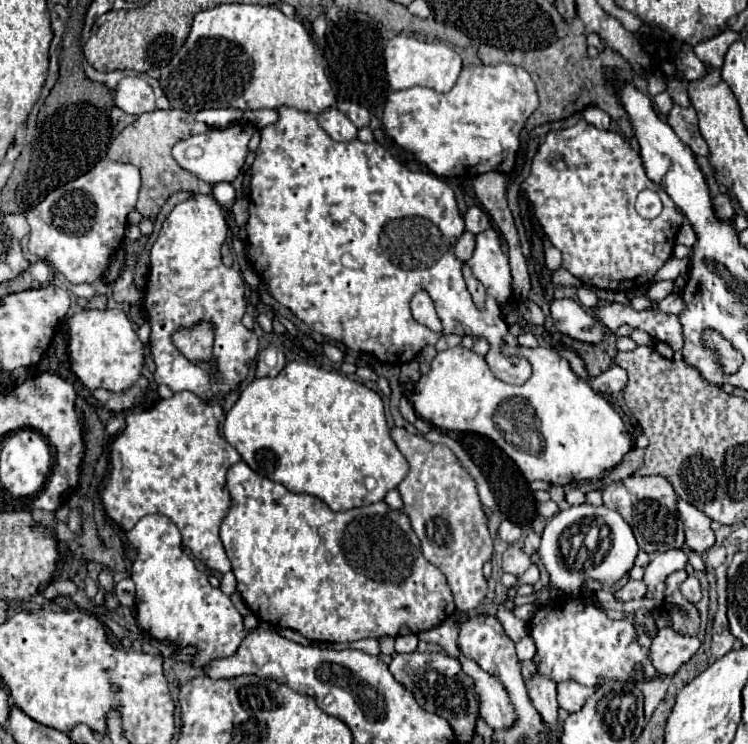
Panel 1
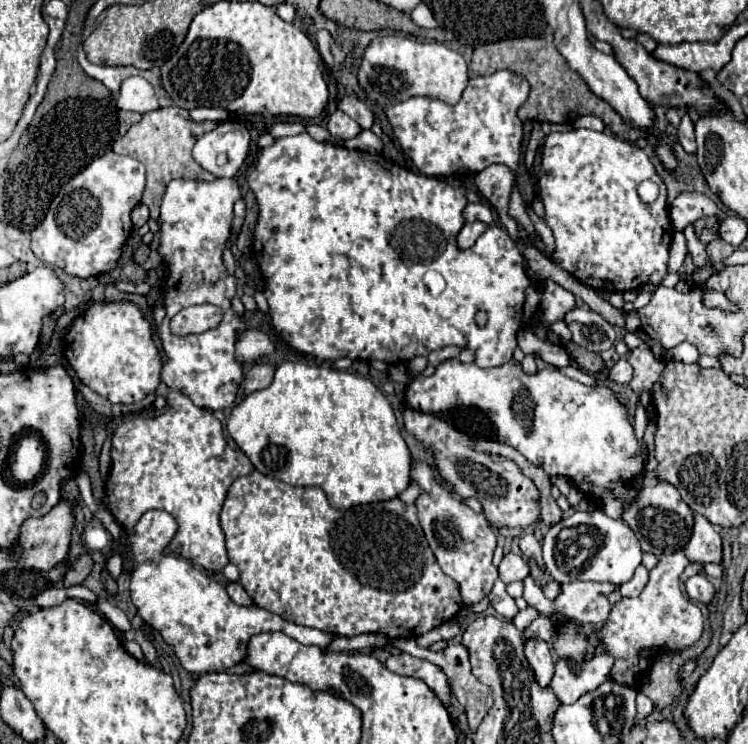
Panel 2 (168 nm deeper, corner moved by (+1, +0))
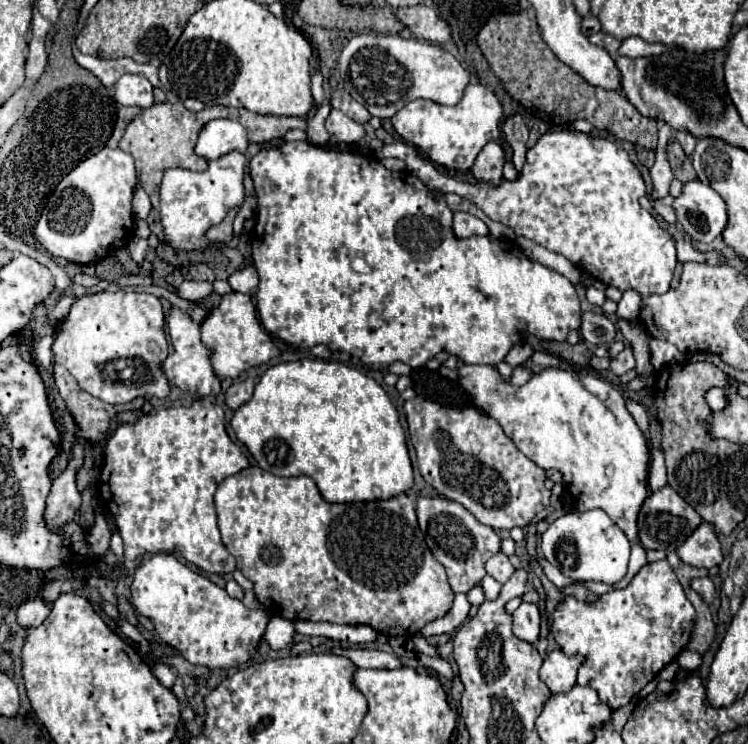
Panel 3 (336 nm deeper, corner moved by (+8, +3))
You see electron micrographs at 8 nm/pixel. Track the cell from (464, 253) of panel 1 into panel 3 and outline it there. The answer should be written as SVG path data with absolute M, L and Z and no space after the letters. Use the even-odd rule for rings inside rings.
M456 212L454 214L454 234L458 238L470 238L470 236L488 236L488 226L472 216L472 214L466 214L466 212Z

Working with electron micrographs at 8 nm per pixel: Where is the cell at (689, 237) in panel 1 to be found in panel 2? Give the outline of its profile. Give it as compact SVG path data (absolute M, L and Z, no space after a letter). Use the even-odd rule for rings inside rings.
M682 232L673 234L673 245L671 245L671 257L669 257L669 273L677 273L683 265L683 259L687 255L687 241Z

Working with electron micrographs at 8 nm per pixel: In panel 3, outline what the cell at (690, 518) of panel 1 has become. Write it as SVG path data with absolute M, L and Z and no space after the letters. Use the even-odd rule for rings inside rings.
M702 522L694 534L678 548L678 556L690 566L712 568L722 562L722 548L714 530Z

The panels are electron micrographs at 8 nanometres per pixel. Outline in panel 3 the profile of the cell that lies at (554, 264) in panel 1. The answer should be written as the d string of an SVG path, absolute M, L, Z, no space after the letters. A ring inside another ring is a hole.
M514 114L514 116L508 116L504 118L502 122L502 134L504 134L504 140L512 146L514 150L514 156L512 156L512 162L516 166L516 170L520 172L524 162L526 162L526 142L528 142L528 126L524 124L524 118L520 114Z

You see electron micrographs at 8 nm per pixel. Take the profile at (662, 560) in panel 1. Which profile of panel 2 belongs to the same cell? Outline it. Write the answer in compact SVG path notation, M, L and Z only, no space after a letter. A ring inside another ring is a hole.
M683 551L659 557L659 563L649 573L649 583L637 599L621 599L613 605L611 615L599 633L605 649L615 655L611 679L629 687L639 687L649 673L651 649L679 651L693 645L703 631L699 607L689 601L679 587L679 575L691 561Z

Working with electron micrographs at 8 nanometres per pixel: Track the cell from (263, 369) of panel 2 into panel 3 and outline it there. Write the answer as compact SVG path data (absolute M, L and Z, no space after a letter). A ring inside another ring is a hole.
M246 378L244 382L232 384L226 390L226 404L228 404L228 408L238 410L238 406L246 404L252 398L252 394L254 394L254 384L256 384L254 378Z

